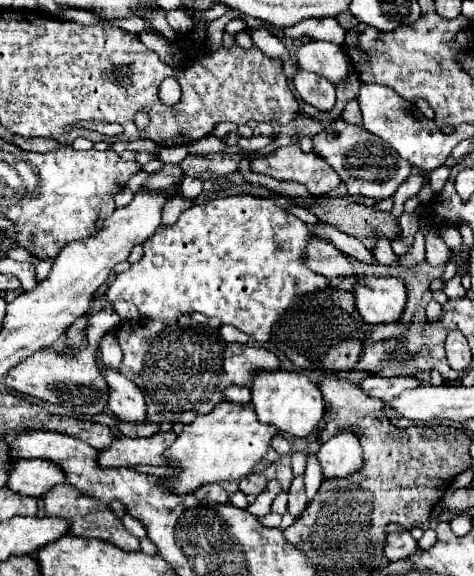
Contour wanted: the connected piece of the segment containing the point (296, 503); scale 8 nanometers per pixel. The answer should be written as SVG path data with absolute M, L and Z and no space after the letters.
M295 476L291 480L291 486L289 486L289 500L287 500L287 512L293 514L295 518L301 516L301 512L305 510L307 506L307 498L305 498L305 490L303 490L303 476Z

